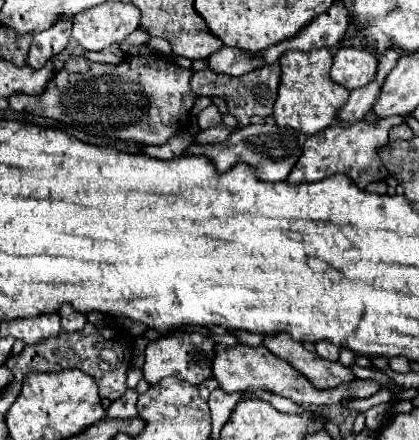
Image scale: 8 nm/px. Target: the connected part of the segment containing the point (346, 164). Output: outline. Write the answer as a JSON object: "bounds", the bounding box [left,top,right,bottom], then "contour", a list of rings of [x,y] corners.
{"bounds":[287,117,403,189],"contour":[[[389,117],[381,119],[375,123],[367,121],[357,121],[357,123],[333,123],[331,127],[311,135],[305,141],[303,155],[293,167],[293,171],[287,177],[287,183],[309,183],[309,181],[319,181],[335,173],[345,173],[359,189],[365,189],[373,181],[383,181],[389,177],[385,171],[381,159],[379,159],[379,149],[381,145],[387,145],[387,131],[389,127],[395,127],[397,123],[403,123],[403,117]]]}

